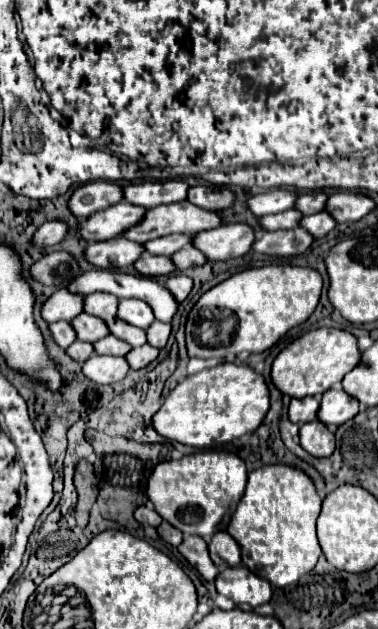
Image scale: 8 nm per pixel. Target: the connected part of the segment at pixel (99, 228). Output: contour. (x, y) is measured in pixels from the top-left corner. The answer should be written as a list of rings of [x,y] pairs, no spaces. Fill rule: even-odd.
[[[116,204],[114,208],[106,208],[104,212],[96,212],[96,216],[90,216],[82,226],[82,236],[88,242],[100,242],[122,236],[126,230],[140,224],[146,212],[146,208],[136,204]]]

